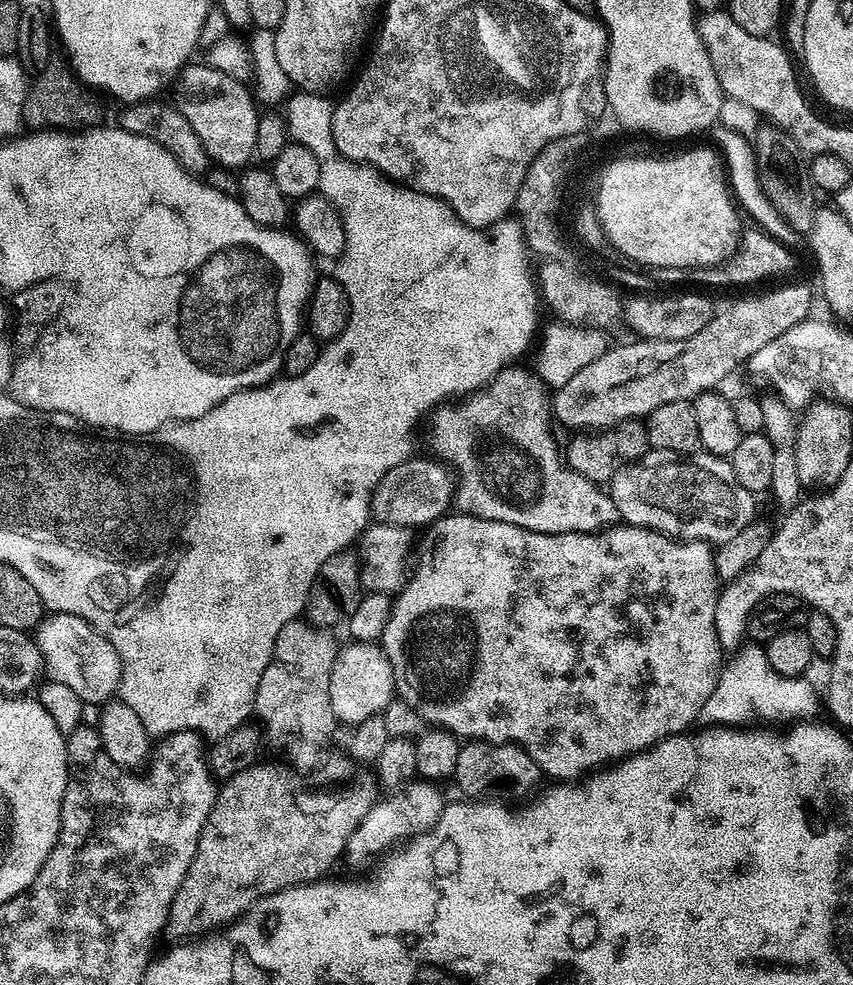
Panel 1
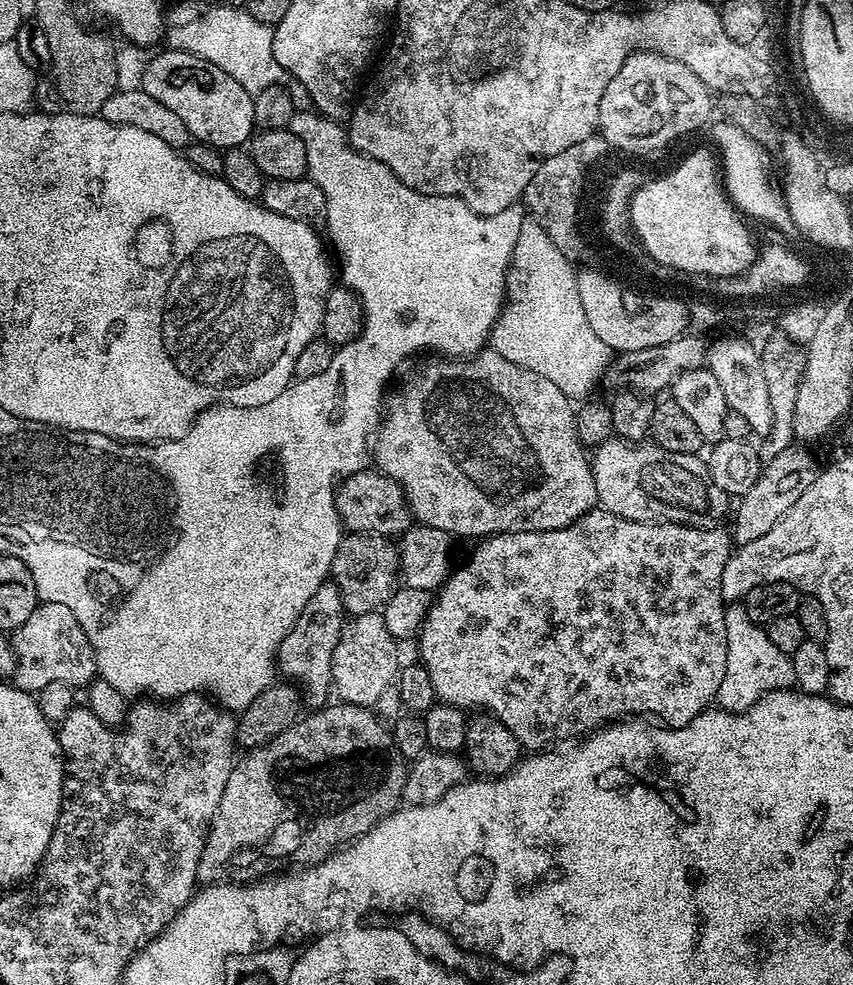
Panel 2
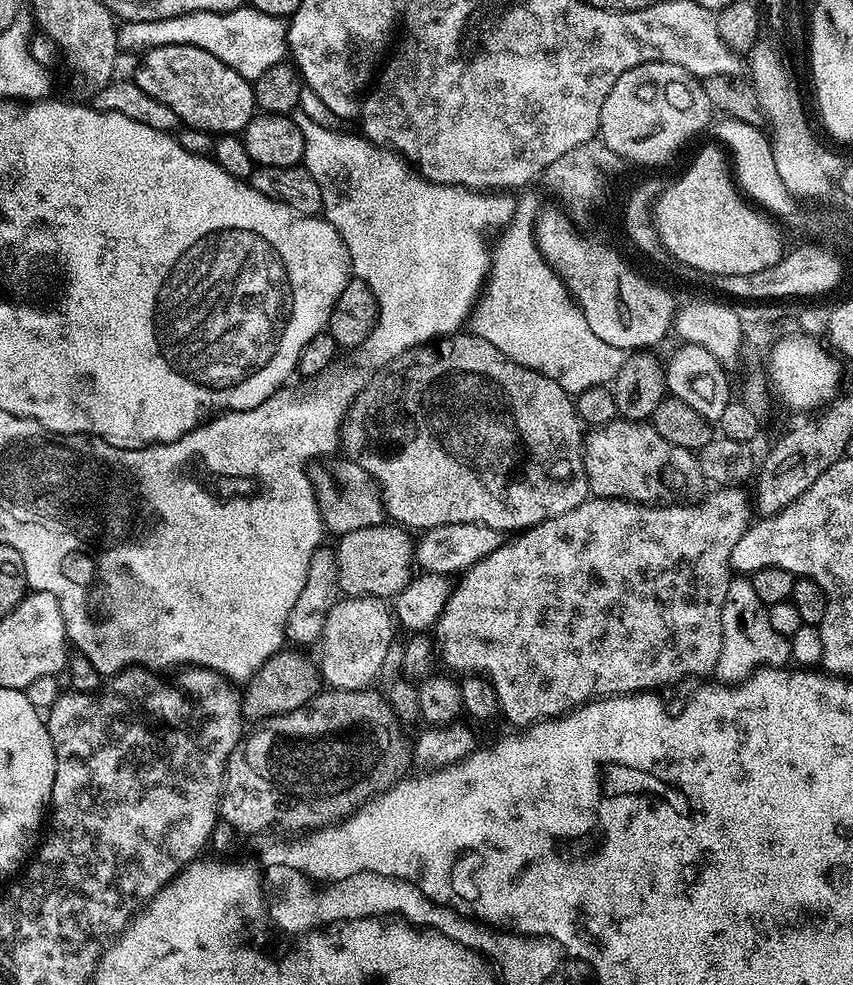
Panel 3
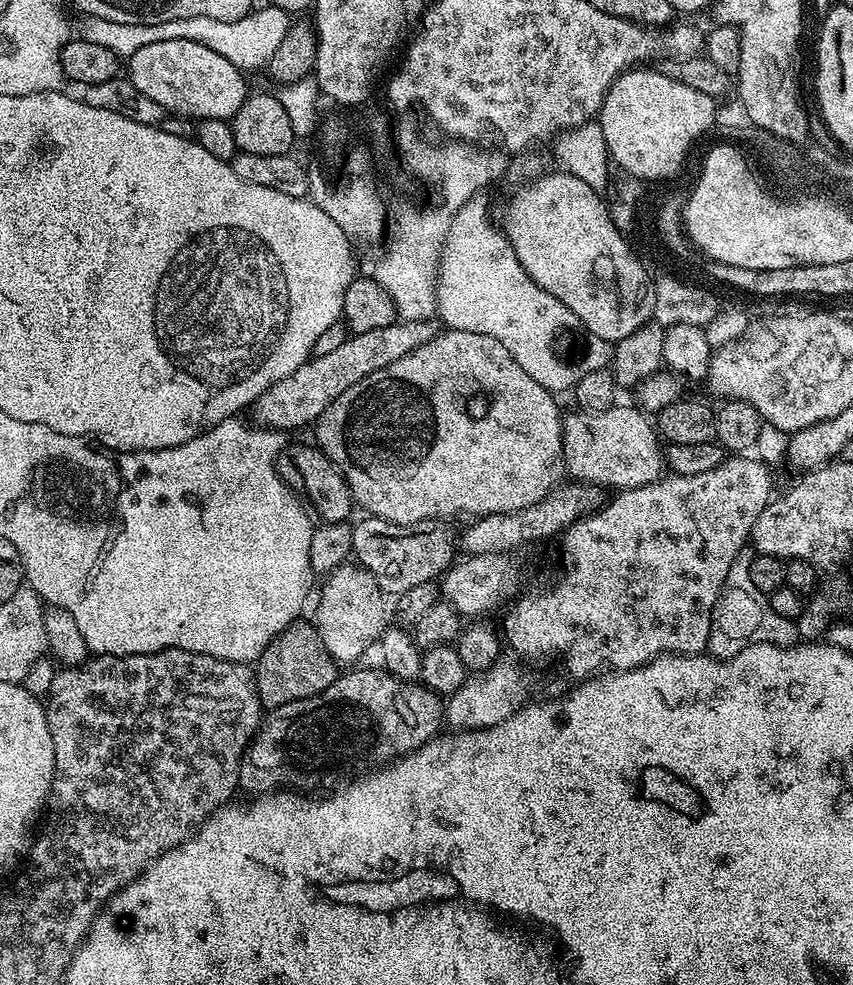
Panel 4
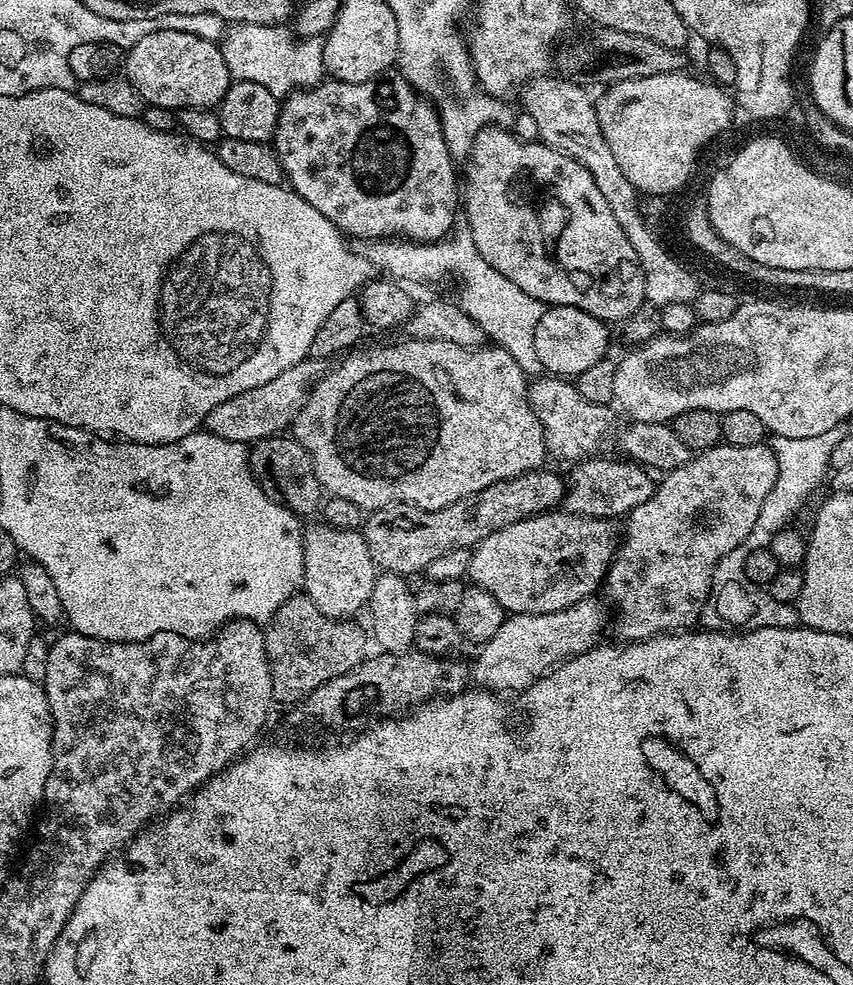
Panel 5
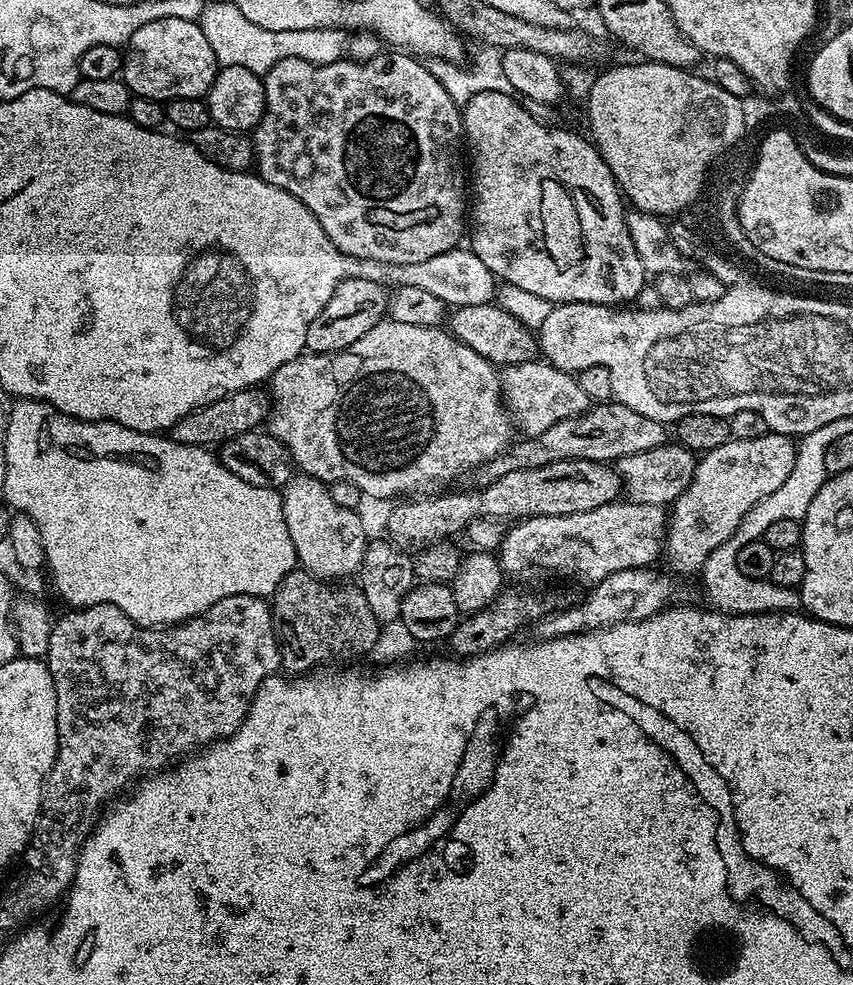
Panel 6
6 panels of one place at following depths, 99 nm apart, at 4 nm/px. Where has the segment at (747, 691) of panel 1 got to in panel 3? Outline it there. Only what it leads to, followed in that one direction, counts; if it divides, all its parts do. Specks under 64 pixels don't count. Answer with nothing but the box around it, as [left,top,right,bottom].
[715,578,791,686]

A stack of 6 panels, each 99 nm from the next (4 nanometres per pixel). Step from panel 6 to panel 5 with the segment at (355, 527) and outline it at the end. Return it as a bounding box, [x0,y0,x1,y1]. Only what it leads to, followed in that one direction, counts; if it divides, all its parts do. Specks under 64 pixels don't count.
[303,522,378,621]

